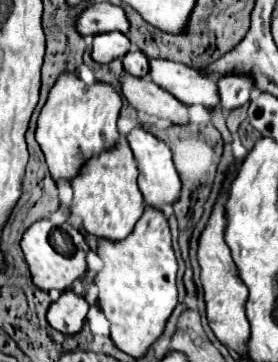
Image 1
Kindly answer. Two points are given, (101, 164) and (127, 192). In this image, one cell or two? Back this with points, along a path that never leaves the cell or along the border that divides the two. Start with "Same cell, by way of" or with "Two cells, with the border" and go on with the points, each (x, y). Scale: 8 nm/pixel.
Same cell, by way of (110, 174)

